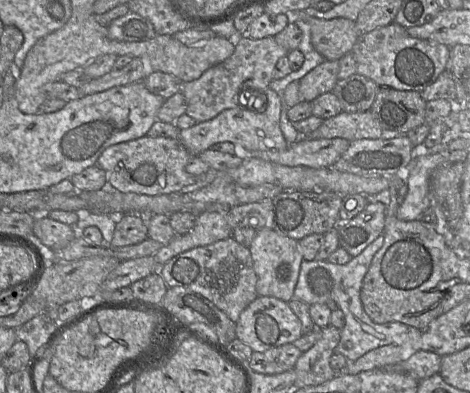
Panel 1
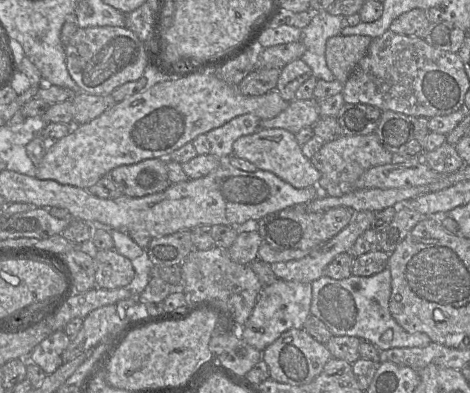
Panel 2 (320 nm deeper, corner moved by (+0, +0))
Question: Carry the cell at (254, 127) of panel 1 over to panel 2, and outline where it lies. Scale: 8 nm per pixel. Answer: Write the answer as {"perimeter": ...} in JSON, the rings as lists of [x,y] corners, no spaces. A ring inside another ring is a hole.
{"perimeter":[[[259,129],[249,135],[241,136],[233,144],[233,155],[253,163],[257,169],[269,171],[295,188],[306,188],[318,184],[321,173],[306,158],[298,144],[295,134],[282,129]]]}

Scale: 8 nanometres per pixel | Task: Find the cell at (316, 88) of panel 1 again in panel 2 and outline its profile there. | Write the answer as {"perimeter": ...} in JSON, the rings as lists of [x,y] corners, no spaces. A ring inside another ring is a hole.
{"perimeter":[[[294,99],[277,116],[261,120],[259,129],[282,128],[296,134],[304,127],[313,127],[318,118],[318,101],[316,99]]]}

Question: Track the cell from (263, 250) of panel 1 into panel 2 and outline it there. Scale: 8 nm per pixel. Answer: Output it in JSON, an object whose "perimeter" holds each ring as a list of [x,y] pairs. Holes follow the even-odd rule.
{"perimeter":[[[277,279],[274,283],[263,286],[250,318],[242,328],[239,328],[242,339],[263,351],[287,330],[304,327],[307,317],[311,314],[311,301],[311,283]]]}

